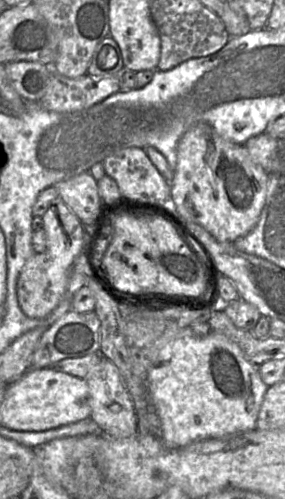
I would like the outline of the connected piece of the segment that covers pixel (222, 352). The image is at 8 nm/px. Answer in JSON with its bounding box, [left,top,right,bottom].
[147,331,268,448]

